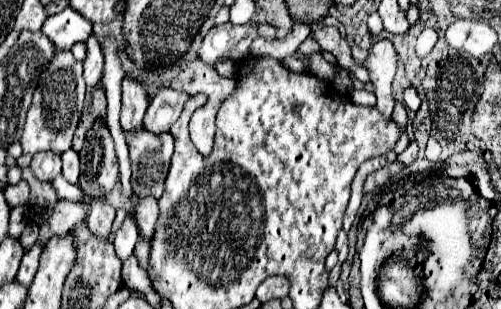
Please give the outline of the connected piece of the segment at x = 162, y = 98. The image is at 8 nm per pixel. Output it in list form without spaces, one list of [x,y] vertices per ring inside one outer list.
[[[161,90],[149,104],[147,114],[145,114],[145,128],[153,134],[167,132],[169,126],[179,118],[183,104],[189,96],[187,94],[177,94],[173,90]]]

